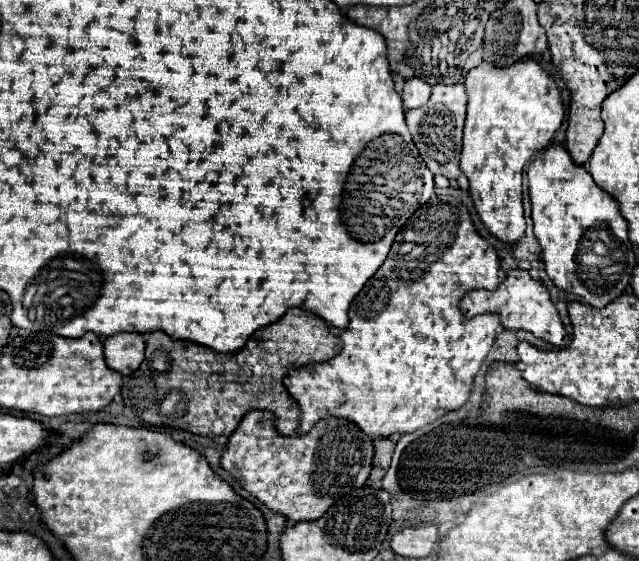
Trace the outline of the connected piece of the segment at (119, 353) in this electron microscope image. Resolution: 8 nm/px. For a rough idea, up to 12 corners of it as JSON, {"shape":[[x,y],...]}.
{"shape":[[120,332],[104,340],[104,358],[120,374],[144,360],[144,336]]}

